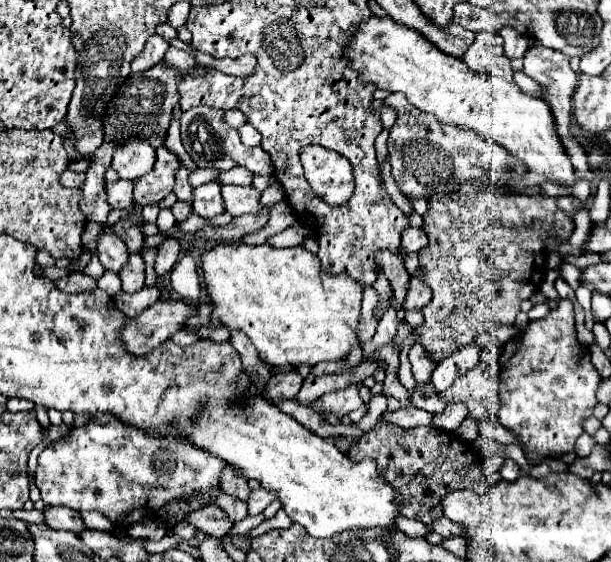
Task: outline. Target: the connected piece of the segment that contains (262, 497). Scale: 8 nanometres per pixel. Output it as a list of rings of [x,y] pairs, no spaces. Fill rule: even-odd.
[[[258,487],[258,489],[252,491],[250,497],[248,497],[248,515],[258,515],[258,513],[262,513],[274,499],[276,499],[276,493],[266,491],[264,487]]]

